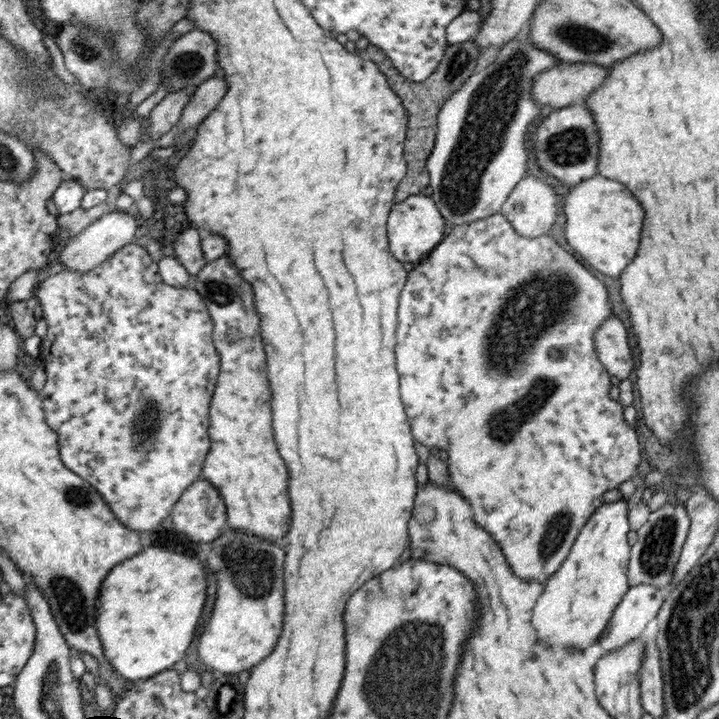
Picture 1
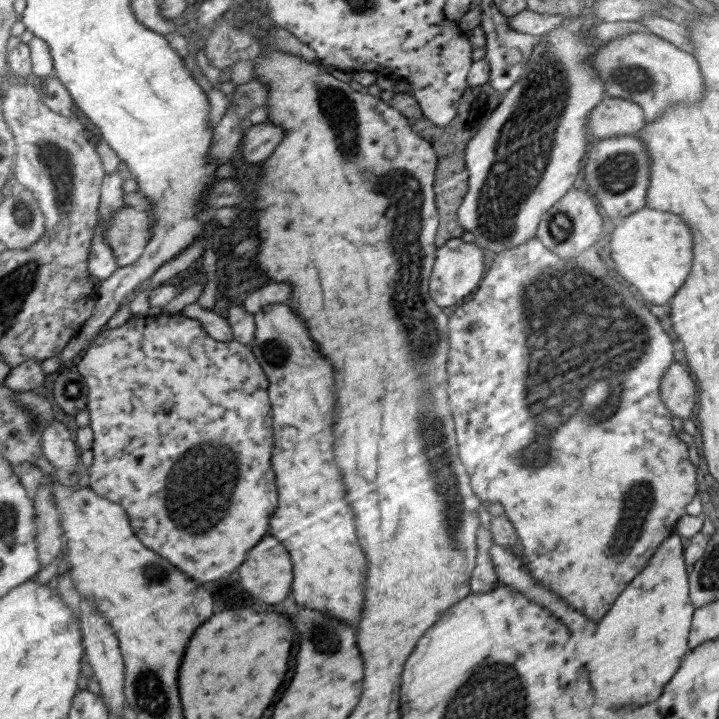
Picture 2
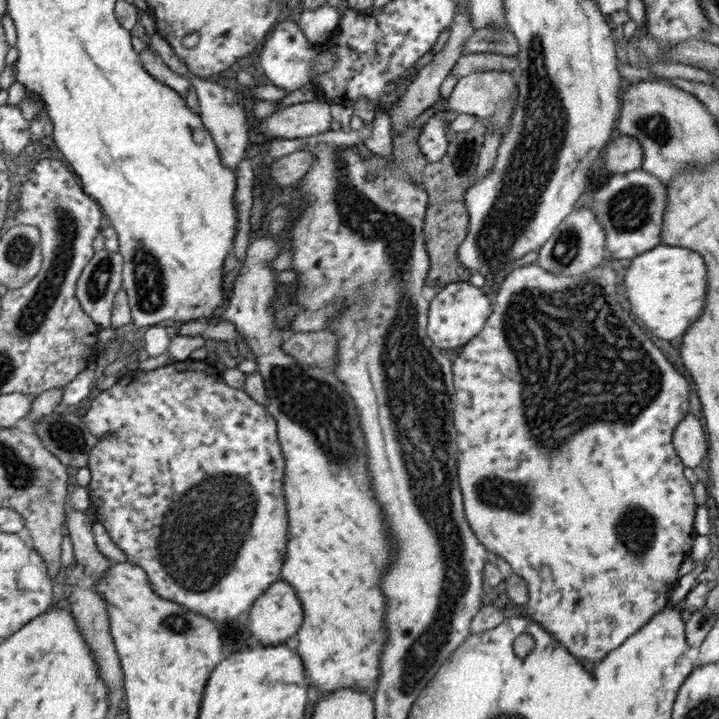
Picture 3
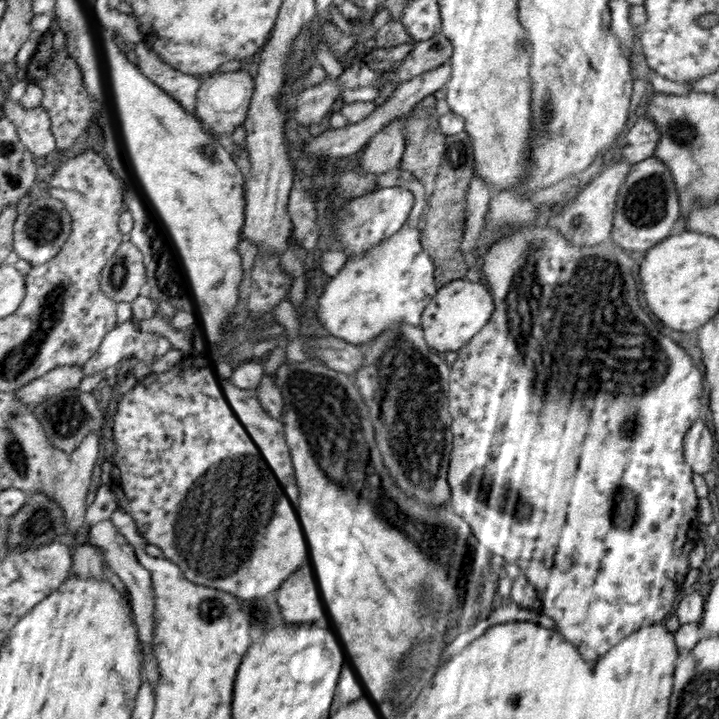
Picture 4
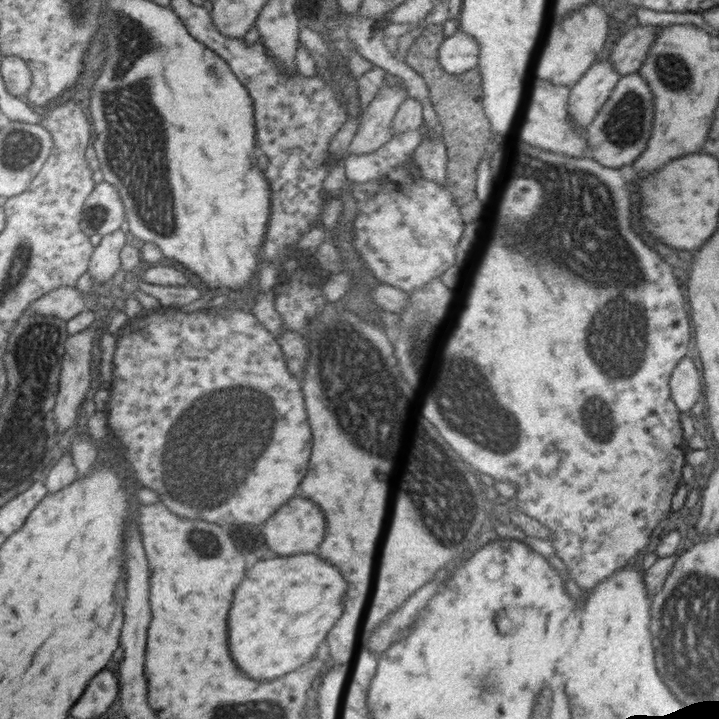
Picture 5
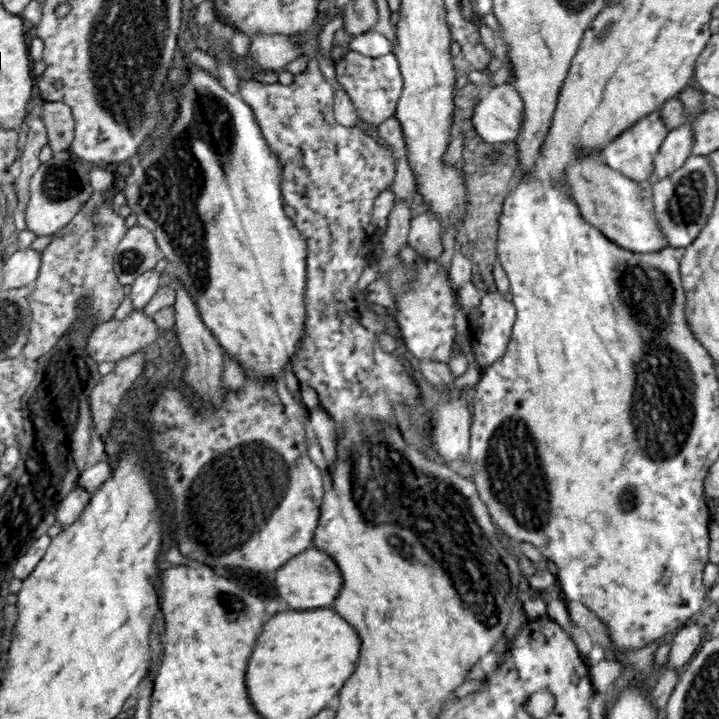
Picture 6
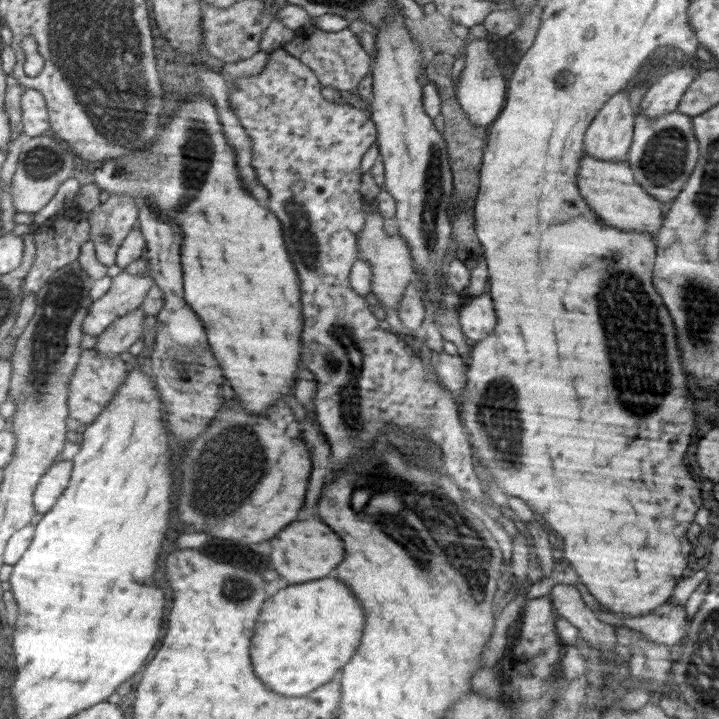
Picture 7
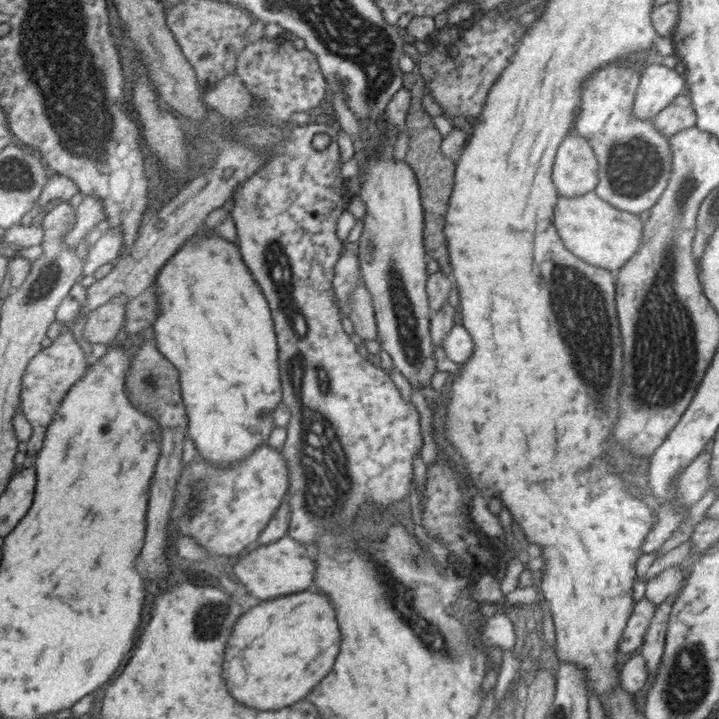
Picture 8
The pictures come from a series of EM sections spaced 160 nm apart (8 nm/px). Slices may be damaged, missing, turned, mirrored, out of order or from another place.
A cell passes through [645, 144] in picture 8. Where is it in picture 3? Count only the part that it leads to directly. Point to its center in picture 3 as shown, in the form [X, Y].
[630, 206]

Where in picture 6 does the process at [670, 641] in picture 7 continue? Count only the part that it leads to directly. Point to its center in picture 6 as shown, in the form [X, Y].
[682, 648]

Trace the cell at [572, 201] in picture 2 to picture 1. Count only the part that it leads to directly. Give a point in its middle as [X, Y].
[530, 209]

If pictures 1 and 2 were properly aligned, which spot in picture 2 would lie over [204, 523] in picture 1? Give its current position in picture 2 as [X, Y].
[264, 582]

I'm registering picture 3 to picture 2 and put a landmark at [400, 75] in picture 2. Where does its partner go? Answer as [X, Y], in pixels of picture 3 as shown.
[393, 118]

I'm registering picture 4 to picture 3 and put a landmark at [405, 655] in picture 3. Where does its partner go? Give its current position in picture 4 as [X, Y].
[398, 650]

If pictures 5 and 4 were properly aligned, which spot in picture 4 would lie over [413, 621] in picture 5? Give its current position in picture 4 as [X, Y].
[430, 703]

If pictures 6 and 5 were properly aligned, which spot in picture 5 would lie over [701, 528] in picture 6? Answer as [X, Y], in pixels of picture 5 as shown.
[671, 445]

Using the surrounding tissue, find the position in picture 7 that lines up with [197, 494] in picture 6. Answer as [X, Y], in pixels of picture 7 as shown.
[181, 475]

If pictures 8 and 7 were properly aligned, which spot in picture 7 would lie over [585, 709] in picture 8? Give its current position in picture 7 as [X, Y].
[624, 689]

